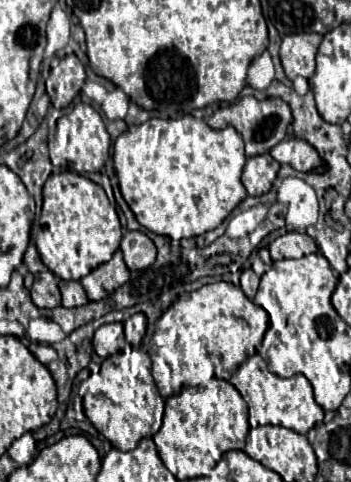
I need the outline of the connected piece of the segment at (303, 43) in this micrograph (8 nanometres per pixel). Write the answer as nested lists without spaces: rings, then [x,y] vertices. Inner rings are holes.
[[[295,33],[281,41],[279,57],[285,75],[293,81],[295,77],[309,79],[315,73],[315,55],[321,43],[319,33]]]

